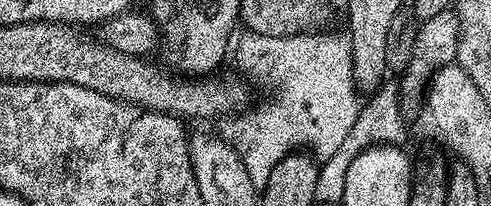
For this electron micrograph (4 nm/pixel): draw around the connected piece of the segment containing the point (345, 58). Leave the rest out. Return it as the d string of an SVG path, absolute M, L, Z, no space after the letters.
M252 32L242 33L241 43L236 43L235 54L237 50L237 66L236 69L240 71L242 75L250 83L256 84L258 82L261 86L266 86L267 89L273 93L273 98L269 98L266 102L261 102L254 105L252 108L230 117L222 130L219 130L220 137L224 138L229 145L237 149L237 153L244 156L247 159L247 165L249 168L249 175L251 180L257 187L263 188L267 184L267 176L271 176L271 168L275 168L275 164L279 164L284 157L292 154L294 151L300 151L302 148L308 148L318 159L326 160L327 158L334 156L335 152L339 149L339 144L342 144L346 139L348 132L351 130L351 126L355 124L356 117L359 116L361 107L363 105L362 99L357 99L359 95L359 83L353 72L353 50L349 47L348 37L342 36L341 38L337 34L317 34L318 32L306 32L303 34L292 34L286 38L280 38L279 36L263 36L262 34L254 34Z

